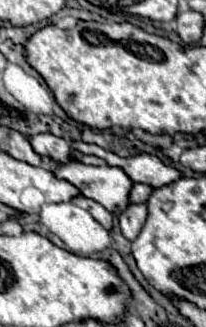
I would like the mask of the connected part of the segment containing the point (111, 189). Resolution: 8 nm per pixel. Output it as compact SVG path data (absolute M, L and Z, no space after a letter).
M81 161L53 163L51 171L57 179L65 179L75 185L85 197L101 203L107 211L119 215L129 203L129 191L133 181L119 167L93 167Z

